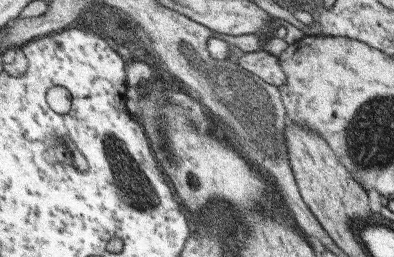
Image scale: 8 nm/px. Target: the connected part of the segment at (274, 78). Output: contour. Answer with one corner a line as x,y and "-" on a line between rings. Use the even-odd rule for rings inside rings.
263,50
245,52
237,60
234,60
235,67
242,68
248,73
253,73
267,84
278,87
284,85
286,78
283,75
281,65
277,58

